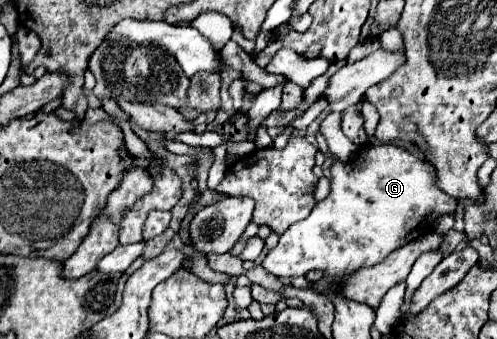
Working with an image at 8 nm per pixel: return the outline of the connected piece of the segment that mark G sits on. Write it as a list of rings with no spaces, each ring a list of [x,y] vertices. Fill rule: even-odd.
[[[365,145],[351,163],[331,165],[331,193],[325,201],[319,201],[311,215],[291,225],[277,247],[271,249],[261,267],[275,277],[297,277],[307,271],[321,269],[325,277],[343,277],[359,267],[371,267],[381,263],[391,251],[411,243],[423,235],[445,213],[453,211],[453,197],[445,195],[435,183],[435,169],[427,163],[395,145]]]

